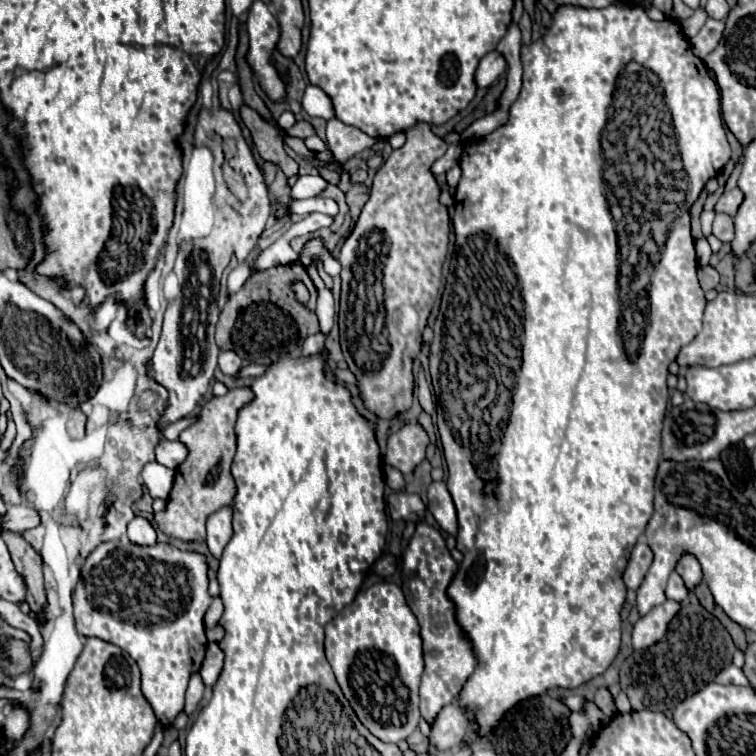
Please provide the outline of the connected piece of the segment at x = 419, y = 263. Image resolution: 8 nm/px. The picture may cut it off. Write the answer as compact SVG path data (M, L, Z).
M426 123L406 133L406 143L390 153L386 163L376 171L370 199L364 205L352 233L340 249L342 297L340 297L340 347L348 369L358 379L362 403L380 419L394 419L412 405L412 361L422 345L422 329L438 297L442 265L448 251L450 217L440 203L440 187L430 167L446 153L444 139L434 135Z

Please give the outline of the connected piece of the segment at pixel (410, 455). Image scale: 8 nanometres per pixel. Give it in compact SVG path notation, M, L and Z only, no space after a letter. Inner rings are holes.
M406 423L388 437L384 463L396 467L402 475L412 473L422 463L428 443L429 437L420 423Z

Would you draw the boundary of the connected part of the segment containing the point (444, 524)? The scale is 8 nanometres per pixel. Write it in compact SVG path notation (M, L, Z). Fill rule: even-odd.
M444 481L432 483L428 487L428 501L430 501L428 509L434 515L434 519L440 525L440 529L444 529L448 535L456 535L456 531L458 531L456 509L454 509L452 497L450 497Z

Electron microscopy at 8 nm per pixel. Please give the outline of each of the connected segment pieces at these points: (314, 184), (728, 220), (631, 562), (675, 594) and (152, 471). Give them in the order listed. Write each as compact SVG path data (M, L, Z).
M298 177L292 187L292 199L316 197L326 189L326 181L322 177Z
M716 215L714 219L714 227L712 233L722 241L722 243L730 243L734 239L734 217L732 215Z
M640 539L634 545L630 559L628 559L628 565L624 569L624 585L628 589L638 589L648 567L650 567L650 563L652 563L652 551L650 551L648 543L644 539Z
M672 571L670 573L670 579L668 579L668 587L666 587L666 597L668 599L674 599L674 601L682 601L682 599L686 599L688 593L690 591L686 589L682 577L676 571Z
M156 461L148 463L142 469L142 481L154 499L168 497L168 491L172 491L172 475L174 475L174 469L168 469Z

